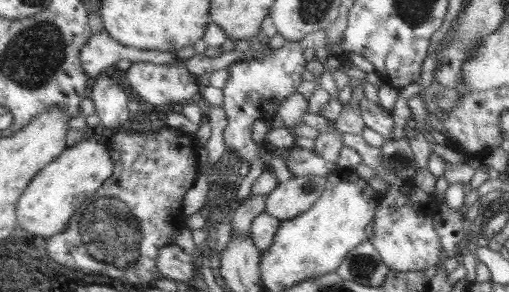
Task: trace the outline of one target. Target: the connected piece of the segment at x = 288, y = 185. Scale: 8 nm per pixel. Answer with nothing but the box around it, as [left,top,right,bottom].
[265,174,328,221]

